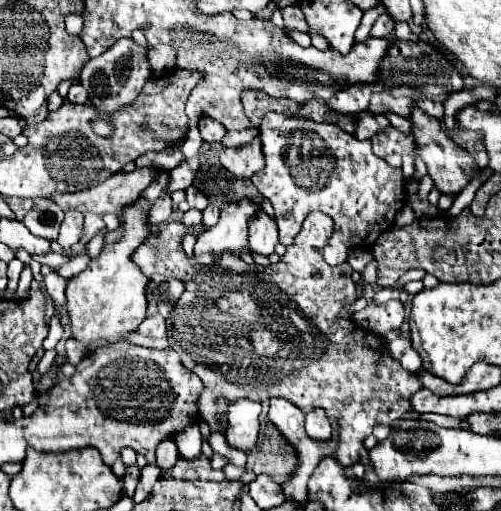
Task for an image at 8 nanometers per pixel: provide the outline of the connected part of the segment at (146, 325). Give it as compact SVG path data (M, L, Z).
M149 315L137 329L141 335L147 337L167 337L167 329L165 329L165 319L161 315Z

